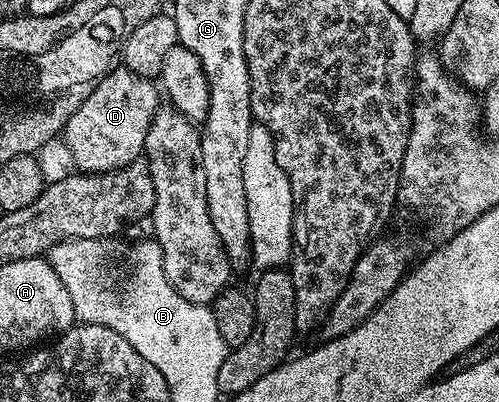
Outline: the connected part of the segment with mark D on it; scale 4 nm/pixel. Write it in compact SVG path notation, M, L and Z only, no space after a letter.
M122 65L103 75L89 88L88 94L64 128L66 151L78 166L75 168L87 175L98 175L101 171L118 171L135 162L143 154L150 122L160 109L159 88Z

